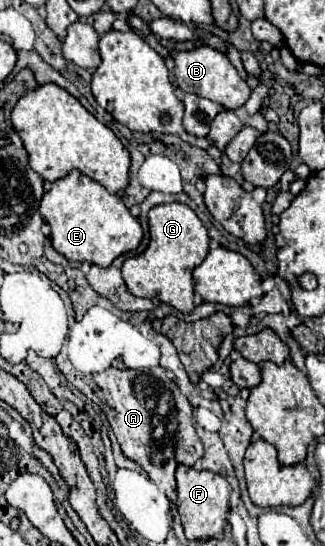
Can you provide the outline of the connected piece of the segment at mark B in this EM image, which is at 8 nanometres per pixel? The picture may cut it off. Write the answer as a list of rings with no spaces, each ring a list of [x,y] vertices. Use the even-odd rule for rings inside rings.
[[[207,45],[195,47],[193,51],[181,51],[175,55],[175,83],[185,93],[195,93],[195,95],[207,97],[227,109],[243,107],[251,95],[251,87],[231,65],[231,61],[227,59],[227,53],[207,47]]]

